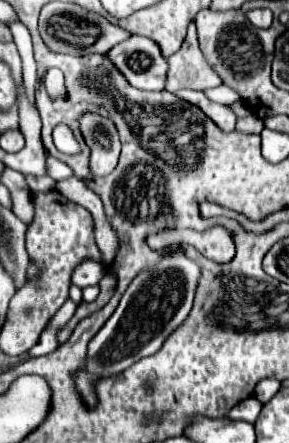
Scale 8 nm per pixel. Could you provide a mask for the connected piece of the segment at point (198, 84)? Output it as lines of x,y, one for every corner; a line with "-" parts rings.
188,32
182,48
168,58
168,76
166,90
176,92
182,88
190,90
206,90
222,84
216,72
206,64
200,48
196,32

